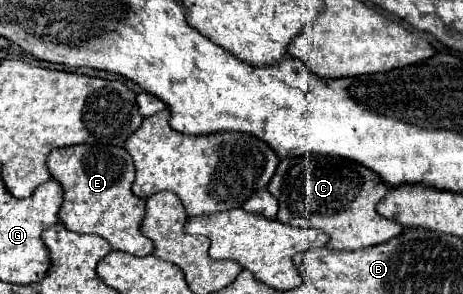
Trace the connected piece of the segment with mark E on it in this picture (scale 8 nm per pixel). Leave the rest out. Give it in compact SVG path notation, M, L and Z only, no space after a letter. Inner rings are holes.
M69 145L53 149L47 157L51 177L63 187L63 203L59 221L69 229L85 235L99 235L109 241L113 251L129 255L151 255L151 241L139 231L145 215L145 201L133 195L131 183L135 179L133 159L123 147L105 145Z

